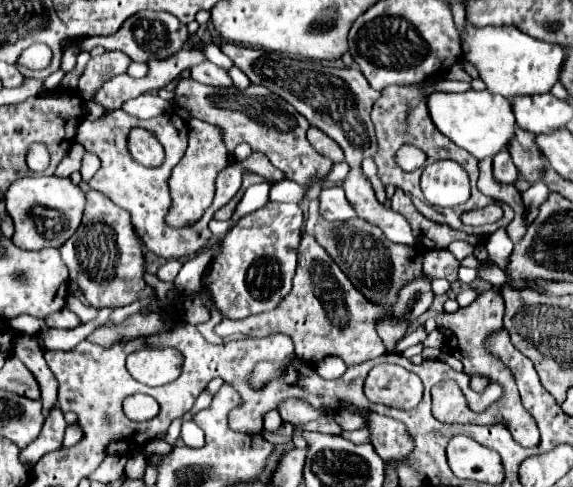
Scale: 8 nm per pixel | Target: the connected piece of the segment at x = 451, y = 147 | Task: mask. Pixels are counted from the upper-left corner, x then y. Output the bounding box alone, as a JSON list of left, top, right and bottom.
[372,76,494,230]

